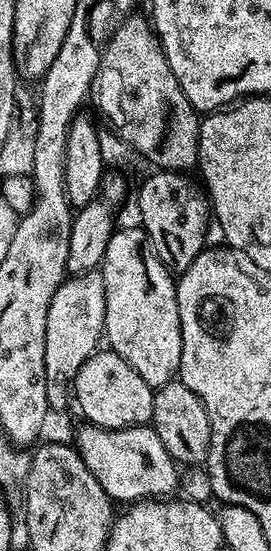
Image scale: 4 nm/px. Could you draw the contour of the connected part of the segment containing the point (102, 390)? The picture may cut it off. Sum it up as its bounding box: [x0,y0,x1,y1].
[74,350,154,428]

